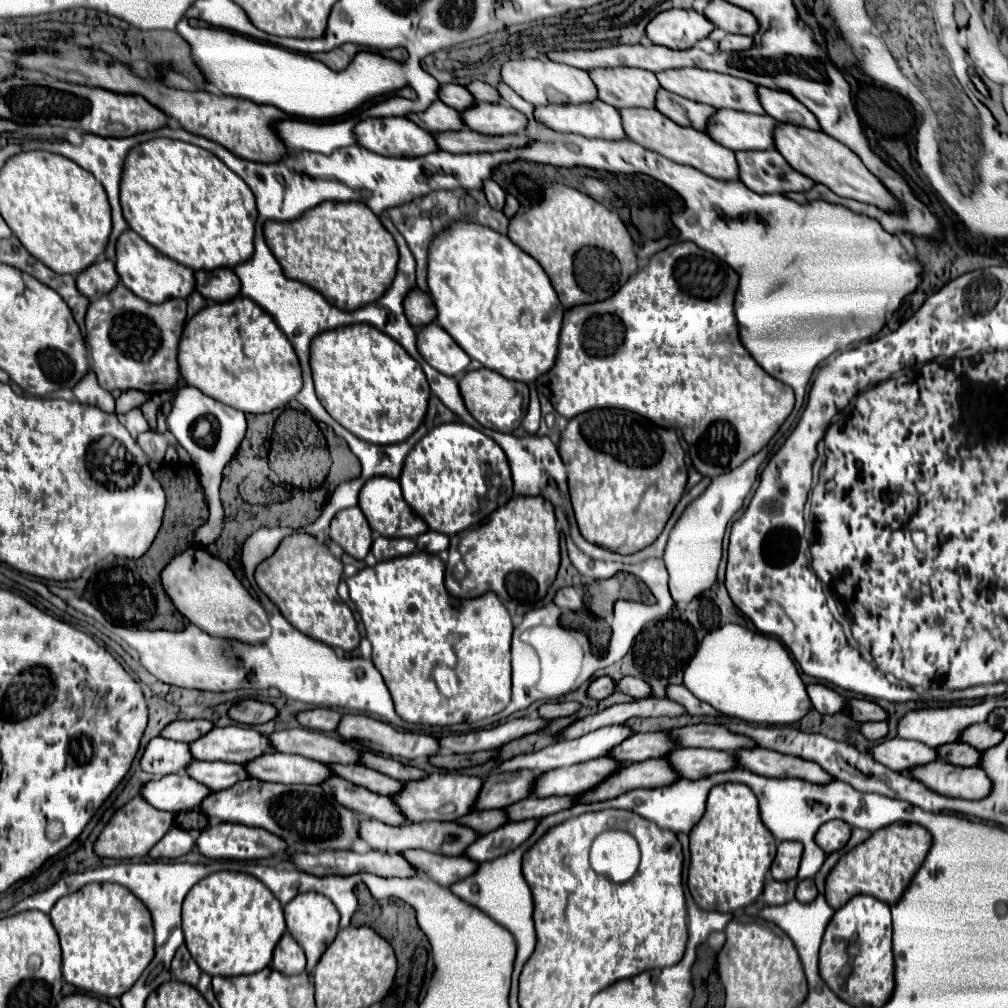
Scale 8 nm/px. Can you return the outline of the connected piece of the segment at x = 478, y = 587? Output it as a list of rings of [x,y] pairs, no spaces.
[[[512,497],[490,513],[482,523],[450,539],[450,559],[446,563],[446,589],[454,597],[476,597],[494,591],[502,601],[516,605],[536,605],[542,601],[556,579],[560,567],[560,533],[556,529],[554,507],[544,497]]]

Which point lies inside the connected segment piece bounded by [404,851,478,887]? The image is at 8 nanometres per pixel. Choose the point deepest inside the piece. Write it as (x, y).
(444, 870)

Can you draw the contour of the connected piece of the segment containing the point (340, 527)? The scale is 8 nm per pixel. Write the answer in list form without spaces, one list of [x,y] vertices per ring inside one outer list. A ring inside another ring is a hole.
[[[358,507],[340,511],[330,525],[330,539],[354,559],[364,559],[372,545],[372,529]]]

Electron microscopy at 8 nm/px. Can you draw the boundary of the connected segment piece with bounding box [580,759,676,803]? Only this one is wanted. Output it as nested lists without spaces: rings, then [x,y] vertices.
[[[646,759],[642,763],[626,763],[618,773],[610,775],[596,789],[580,795],[580,803],[614,799],[622,793],[642,787],[664,787],[668,783],[676,783],[676,775],[672,775],[672,767],[664,763],[664,759]]]

